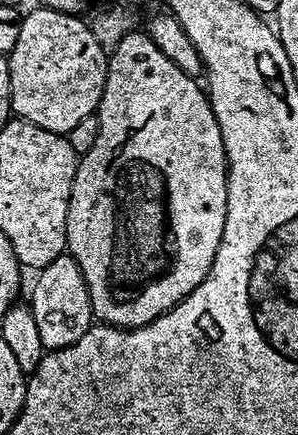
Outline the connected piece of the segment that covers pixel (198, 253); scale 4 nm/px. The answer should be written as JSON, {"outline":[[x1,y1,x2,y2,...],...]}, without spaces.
{"outline":[[132,30,127,33,115,48,110,49,107,62,107,81,103,87,103,97,97,109,99,117,99,133,97,142,93,142,93,150,82,153,75,165,73,190,69,198,67,211,67,252,77,262,77,266,85,280,89,292,92,317,98,323,109,324,112,328,140,328,153,322,161,314,165,314,177,302,181,302,209,274,209,266,213,266,213,258,217,254,217,246,221,242,221,234,225,230,225,210,227,209,227,155,225,142,221,138,221,126,217,126,217,118,211,109,206,91,196,77,177,70,175,63,152,42,151,37,142,31]]}

